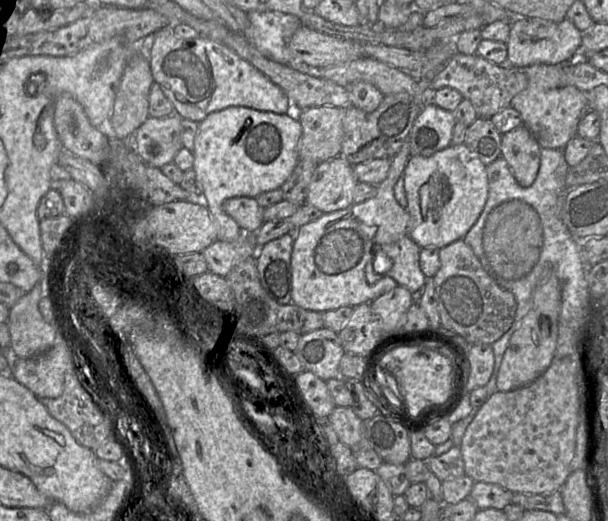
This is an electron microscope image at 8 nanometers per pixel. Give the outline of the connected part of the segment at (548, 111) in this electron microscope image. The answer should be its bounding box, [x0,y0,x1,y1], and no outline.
[510,64,588,150]

